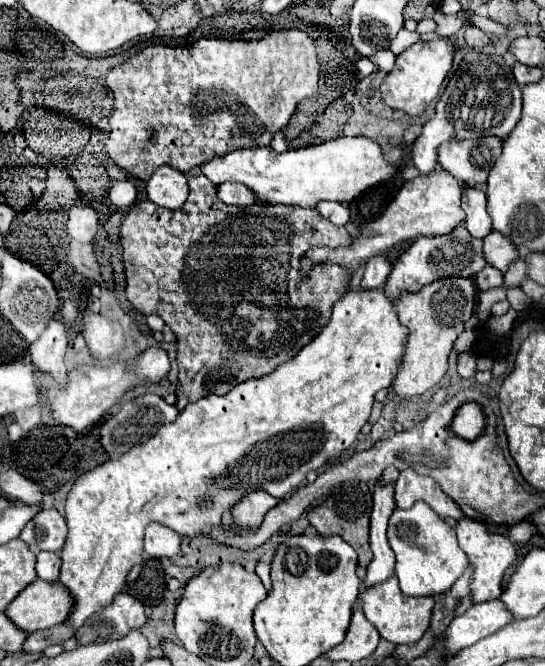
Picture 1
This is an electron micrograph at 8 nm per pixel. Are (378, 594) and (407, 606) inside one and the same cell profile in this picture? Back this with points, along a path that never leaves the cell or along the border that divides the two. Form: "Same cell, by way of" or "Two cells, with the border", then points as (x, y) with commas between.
Same cell, by way of (382, 605)

